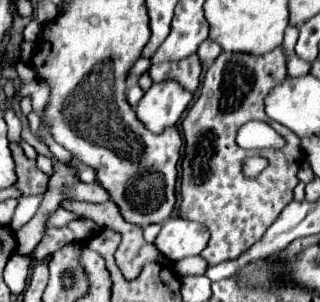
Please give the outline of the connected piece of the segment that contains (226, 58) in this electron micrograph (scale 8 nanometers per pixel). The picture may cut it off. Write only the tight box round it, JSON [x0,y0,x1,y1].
[180,46,304,266]

